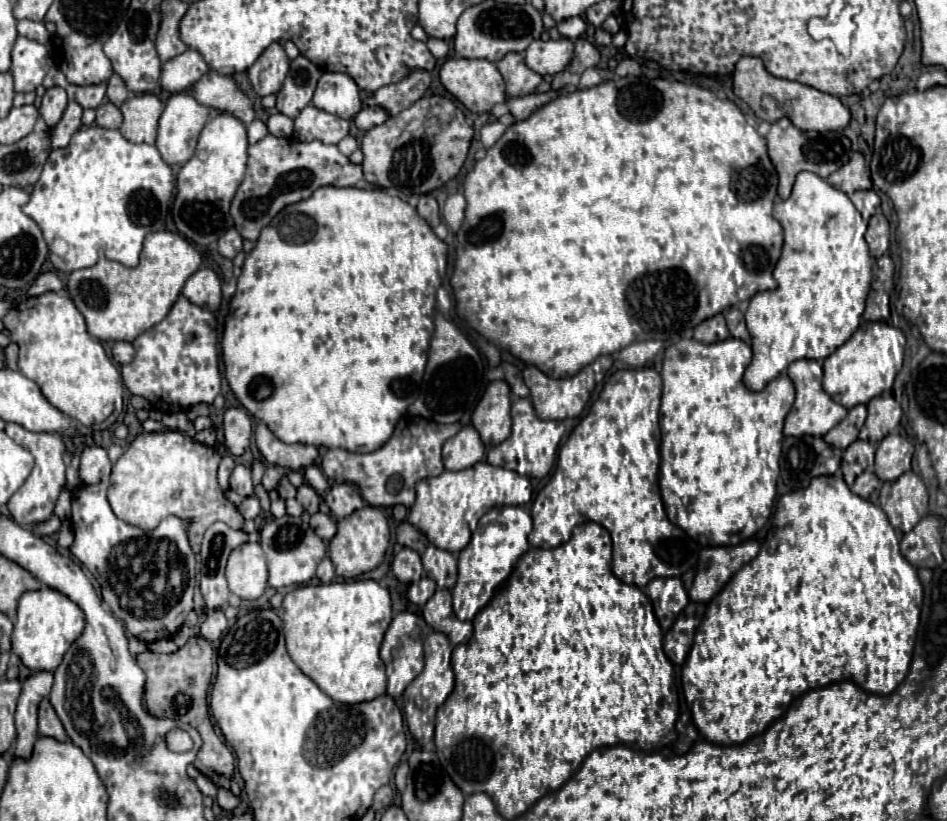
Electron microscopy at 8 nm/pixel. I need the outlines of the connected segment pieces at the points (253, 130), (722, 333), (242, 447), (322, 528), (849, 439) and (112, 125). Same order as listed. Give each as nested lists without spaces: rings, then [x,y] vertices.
[[[254,119],[250,125],[248,125],[248,141],[254,143],[254,141],[260,141],[262,137],[268,135],[268,127],[266,123],[262,123],[260,119]]]
[[[714,315],[706,321],[702,321],[696,329],[694,329],[694,339],[702,341],[702,343],[714,343],[714,341],[724,341],[728,339],[728,327],[724,321],[724,315]]]
[[[230,407],[224,413],[224,443],[232,455],[242,455],[250,445],[252,421],[240,407]]]
[[[324,513],[312,515],[310,527],[312,527],[312,529],[318,533],[318,537],[322,537],[324,541],[330,541],[330,539],[334,537],[334,533],[336,533],[336,523],[334,523],[328,515],[324,515]]]
[[[856,405],[854,409],[848,409],[848,415],[844,421],[840,421],[834,429],[830,429],[824,435],[824,441],[832,447],[846,449],[858,439],[858,433],[866,421],[866,405]]]
[[[110,101],[102,103],[96,109],[96,125],[106,127],[106,129],[118,129],[122,125],[122,113],[120,113],[120,109],[114,103],[110,103]]]

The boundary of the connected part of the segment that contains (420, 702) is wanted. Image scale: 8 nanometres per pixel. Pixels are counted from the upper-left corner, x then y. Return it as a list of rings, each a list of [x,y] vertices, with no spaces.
[[[432,633],[424,641],[426,665],[424,671],[406,687],[404,691],[403,714],[410,733],[419,744],[432,740],[435,729],[436,711],[444,705],[448,695],[454,689],[454,671],[452,671],[451,654],[453,645],[444,633]]]

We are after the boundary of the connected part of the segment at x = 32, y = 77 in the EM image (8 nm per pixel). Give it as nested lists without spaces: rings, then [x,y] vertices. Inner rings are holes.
[[[18,37],[12,49],[12,77],[16,91],[34,91],[44,75],[46,75],[46,61],[48,49],[42,43],[30,41],[26,37]]]

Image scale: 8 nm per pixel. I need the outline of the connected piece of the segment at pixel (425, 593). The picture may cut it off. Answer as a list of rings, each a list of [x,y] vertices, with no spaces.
[[[424,575],[420,579],[420,589],[418,589],[418,585],[412,585],[410,601],[416,601],[416,597],[420,597],[420,603],[426,603],[434,595],[434,591],[436,591],[436,581],[432,581],[430,577]]]

